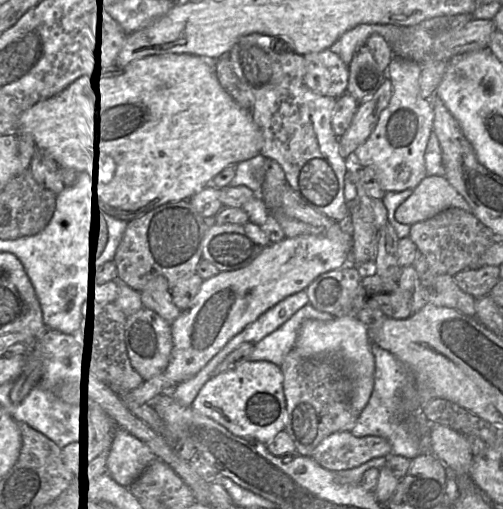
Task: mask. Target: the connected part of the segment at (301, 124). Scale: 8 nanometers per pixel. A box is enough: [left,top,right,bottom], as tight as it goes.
[229,33,349,222]

